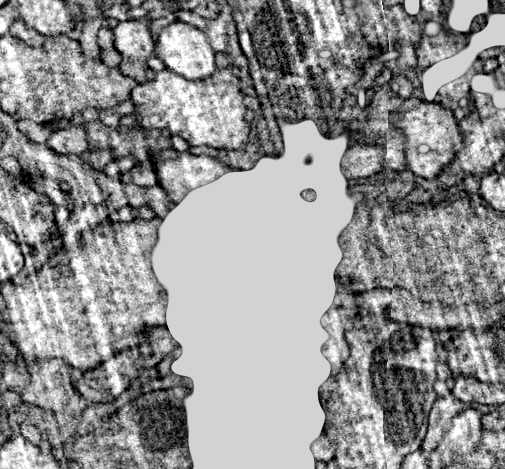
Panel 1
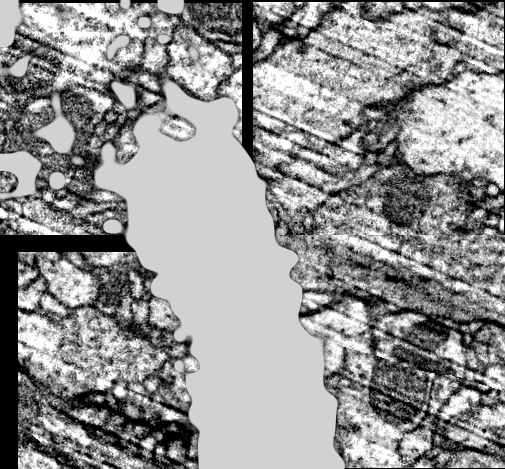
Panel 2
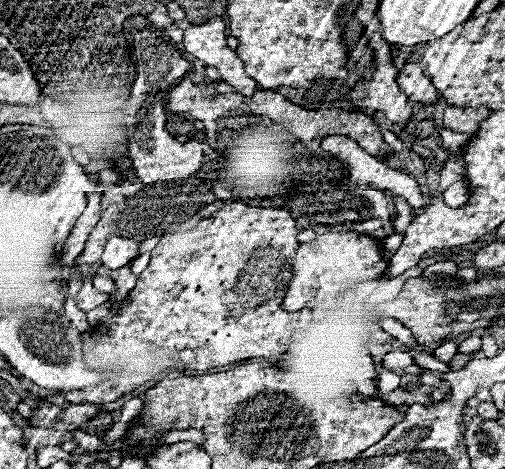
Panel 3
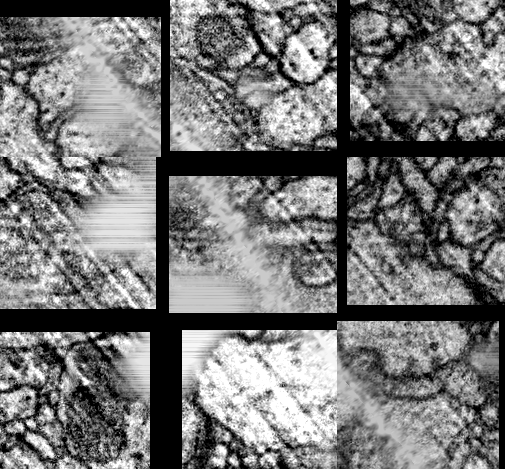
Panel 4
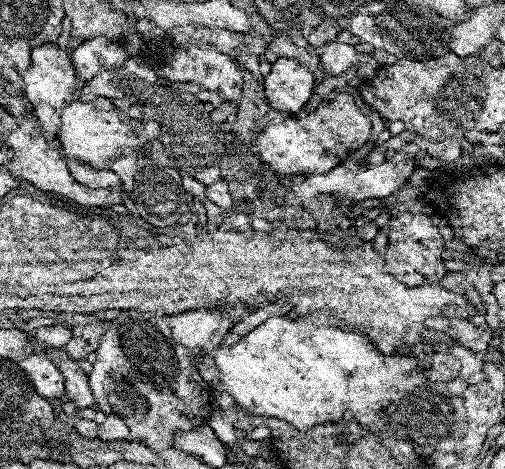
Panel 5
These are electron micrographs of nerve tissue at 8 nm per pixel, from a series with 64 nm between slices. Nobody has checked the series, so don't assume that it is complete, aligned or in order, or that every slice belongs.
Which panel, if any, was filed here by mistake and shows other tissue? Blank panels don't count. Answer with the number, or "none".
3

